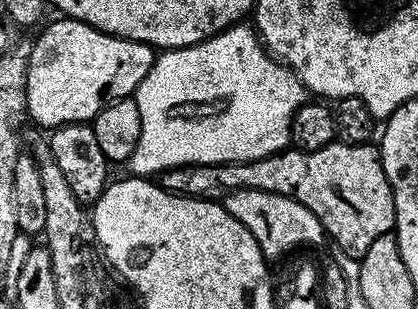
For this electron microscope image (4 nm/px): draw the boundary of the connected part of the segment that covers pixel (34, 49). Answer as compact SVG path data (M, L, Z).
M58 19L54 21L30 45L30 62L26 68L26 108L25 112L38 126L53 131L60 125L77 125L93 122L94 117L109 101L128 97L138 89L140 79L148 75L156 56L155 46L142 41L129 41L114 37L111 33L101 33L83 21Z

